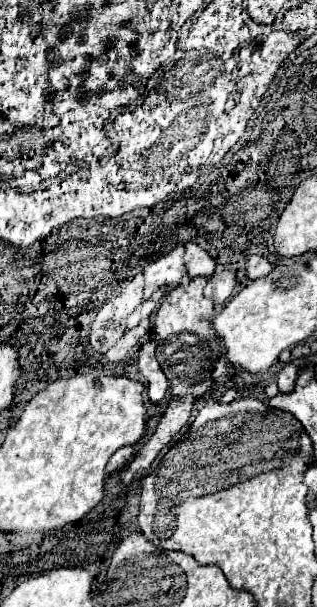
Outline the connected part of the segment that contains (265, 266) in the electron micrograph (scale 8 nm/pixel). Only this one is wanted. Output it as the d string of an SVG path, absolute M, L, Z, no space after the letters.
M251 256L249 262L247 262L247 276L249 276L251 280L263 278L263 276L267 276L271 270L273 270L273 266L271 266L269 260L263 258L263 256Z

